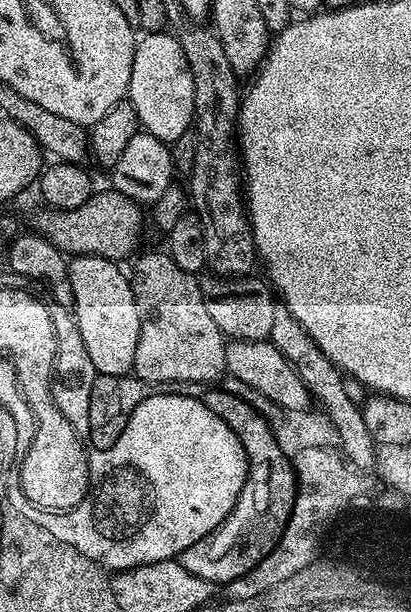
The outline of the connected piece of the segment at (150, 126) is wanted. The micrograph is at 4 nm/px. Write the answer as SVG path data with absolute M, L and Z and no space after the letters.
M163 30L145 33L143 37L135 43L127 99L146 132L173 144L195 123L195 90L189 60L173 33Z

